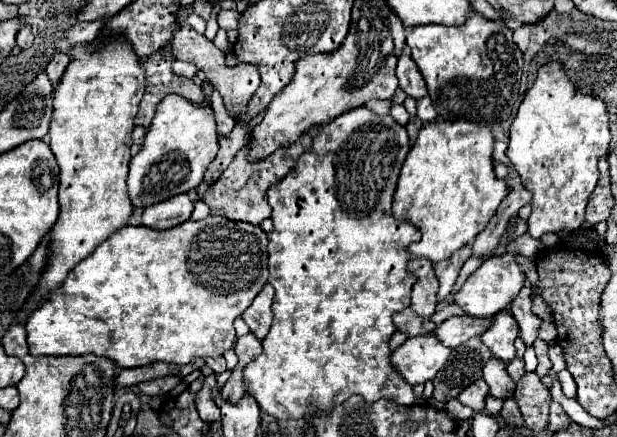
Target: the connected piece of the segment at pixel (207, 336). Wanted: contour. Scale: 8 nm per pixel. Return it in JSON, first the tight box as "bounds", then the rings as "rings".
{"bounds":[26,216,268,368],"rings":[[[208,216],[200,222],[188,220],[176,228],[152,230],[146,226],[124,226],[104,240],[62,286],[28,316],[26,342],[32,356],[104,356],[120,368],[138,368],[152,362],[188,364],[196,356],[222,356],[234,348],[232,322],[252,304],[268,282],[266,232],[260,226],[232,222],[224,216]]]}

